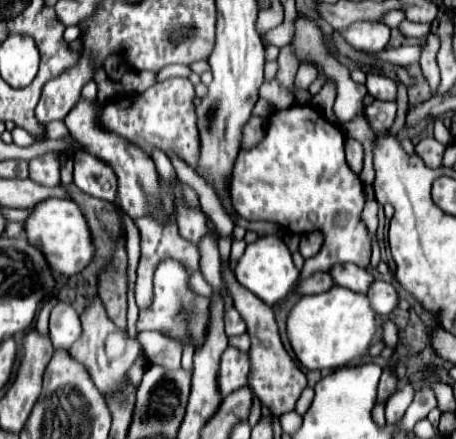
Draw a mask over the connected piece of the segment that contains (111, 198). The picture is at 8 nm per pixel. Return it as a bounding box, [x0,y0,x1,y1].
[73,151,115,203]

